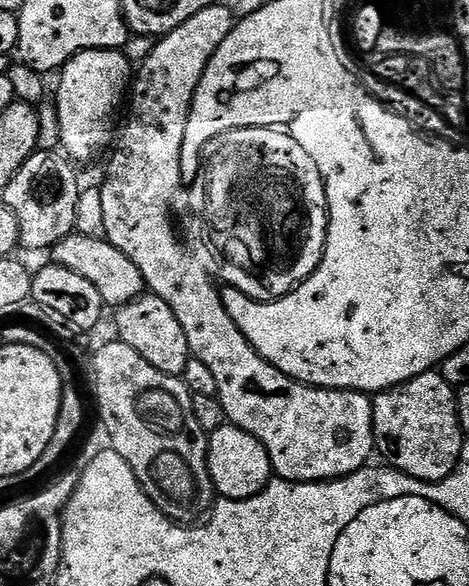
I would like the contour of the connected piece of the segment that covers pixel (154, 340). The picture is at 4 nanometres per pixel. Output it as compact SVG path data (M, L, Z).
M145 294L128 304L122 305L115 313L116 332L119 343L130 346L130 350L138 350L154 370L162 370L162 374L183 377L189 360L193 359L190 342L186 342L186 334L178 318L174 318L174 310L162 302L162 298Z

